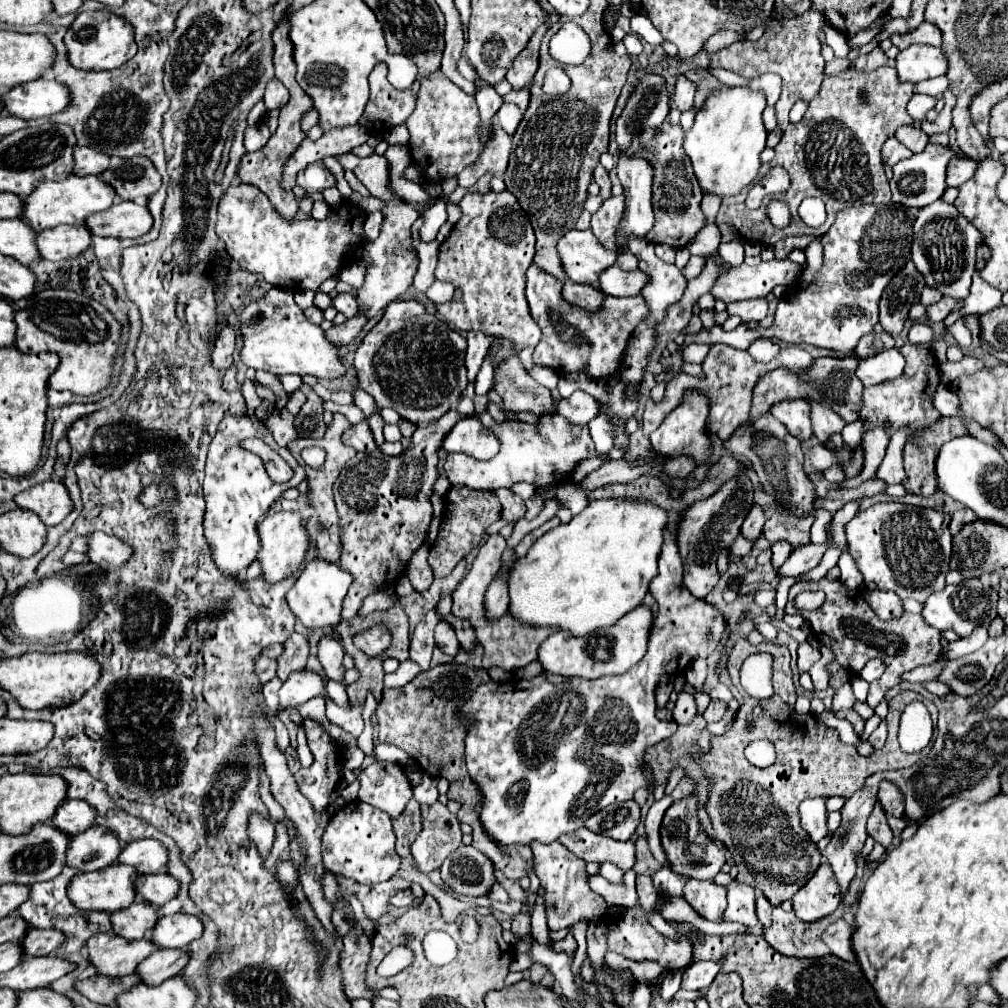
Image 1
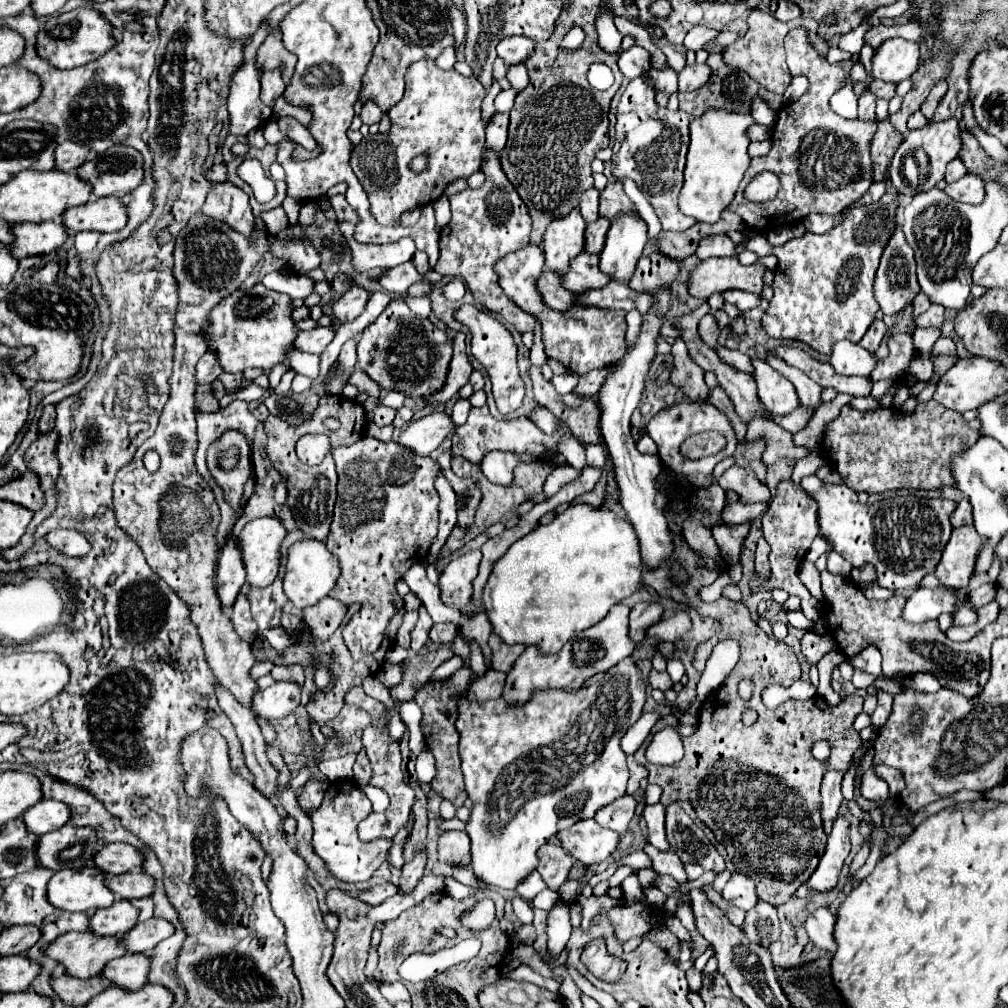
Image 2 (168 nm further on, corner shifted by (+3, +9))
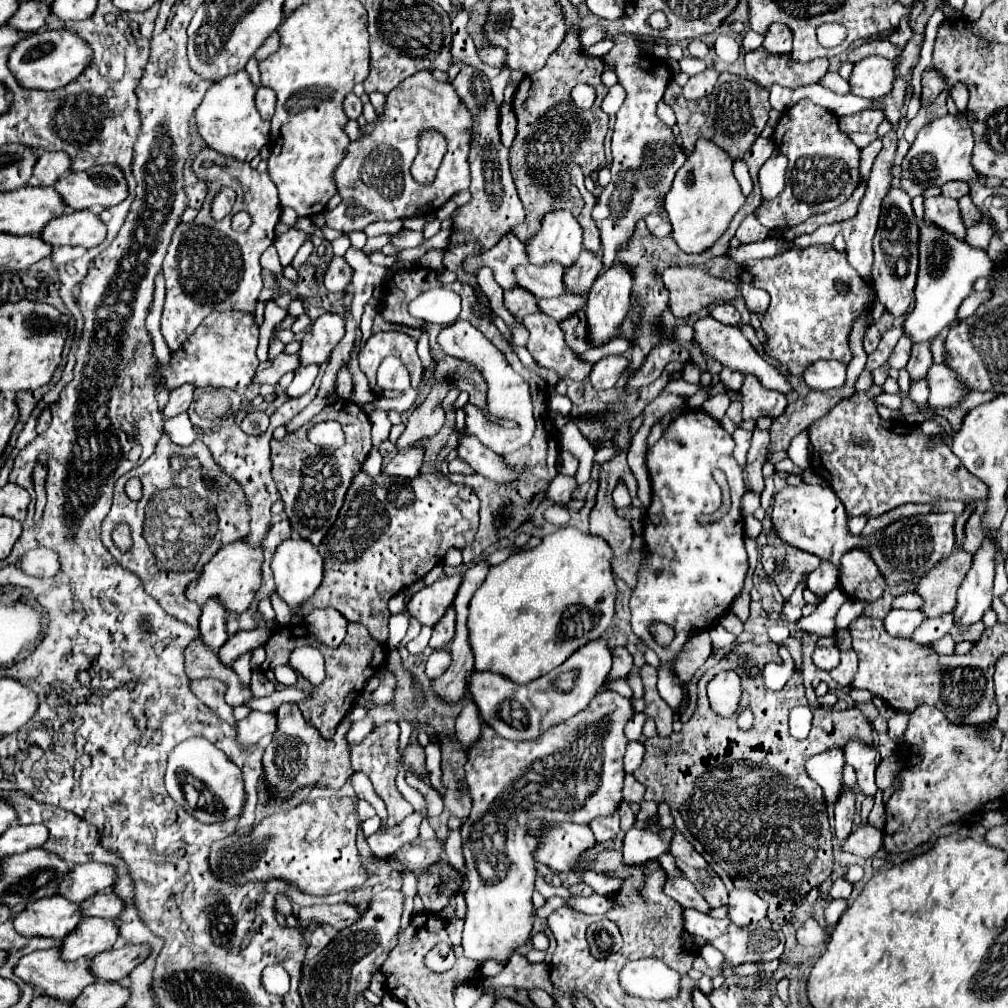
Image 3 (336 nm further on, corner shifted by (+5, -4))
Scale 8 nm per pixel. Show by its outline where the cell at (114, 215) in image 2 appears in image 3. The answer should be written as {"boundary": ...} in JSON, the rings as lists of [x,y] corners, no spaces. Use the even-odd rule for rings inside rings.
{"boundary":[[[75,211],[65,217],[55,217],[41,231],[41,239],[53,247],[79,245],[85,249],[97,247],[105,239],[105,225],[95,213]]]}

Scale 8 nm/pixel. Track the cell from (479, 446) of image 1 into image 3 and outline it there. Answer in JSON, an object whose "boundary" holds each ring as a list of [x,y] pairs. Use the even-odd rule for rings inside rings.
{"boundary":[[[407,449],[407,451],[399,451],[391,461],[389,465],[383,467],[383,475],[389,475],[389,477],[417,477],[419,475],[419,469],[421,469],[421,461],[423,461],[423,449]]]}

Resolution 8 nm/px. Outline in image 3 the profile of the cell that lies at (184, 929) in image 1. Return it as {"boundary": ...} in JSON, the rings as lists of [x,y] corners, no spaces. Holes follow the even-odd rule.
{"boundary":[[[147,945],[109,949],[89,959],[89,971],[95,975],[97,981],[115,983],[115,981],[125,979],[147,955],[149,955]]]}

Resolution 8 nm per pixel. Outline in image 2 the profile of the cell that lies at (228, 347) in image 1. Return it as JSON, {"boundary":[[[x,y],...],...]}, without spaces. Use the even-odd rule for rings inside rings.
{"boundary":[[[205,352],[203,358],[197,362],[197,382],[205,384],[205,382],[213,382],[219,378],[219,374],[223,372],[223,368],[219,368],[219,360],[215,360],[215,352]]]}

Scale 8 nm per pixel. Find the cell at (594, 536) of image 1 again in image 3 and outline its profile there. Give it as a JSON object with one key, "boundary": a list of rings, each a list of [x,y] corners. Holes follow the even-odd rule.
{"boundary":[[[567,525],[543,537],[535,549],[515,553],[507,561],[491,567],[469,603],[467,625],[475,669],[499,673],[519,685],[527,685],[559,667],[579,647],[599,639],[611,625],[617,597],[609,557],[613,557],[613,553],[603,539],[585,535]]]}

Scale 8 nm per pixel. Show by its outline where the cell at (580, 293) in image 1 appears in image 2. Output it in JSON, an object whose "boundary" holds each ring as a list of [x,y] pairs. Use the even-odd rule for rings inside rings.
{"boundary":[[[543,272],[537,282],[537,288],[539,288],[545,304],[555,310],[573,308],[579,298],[579,294],[567,292],[567,288],[563,288],[561,274],[557,274],[557,272]]]}

